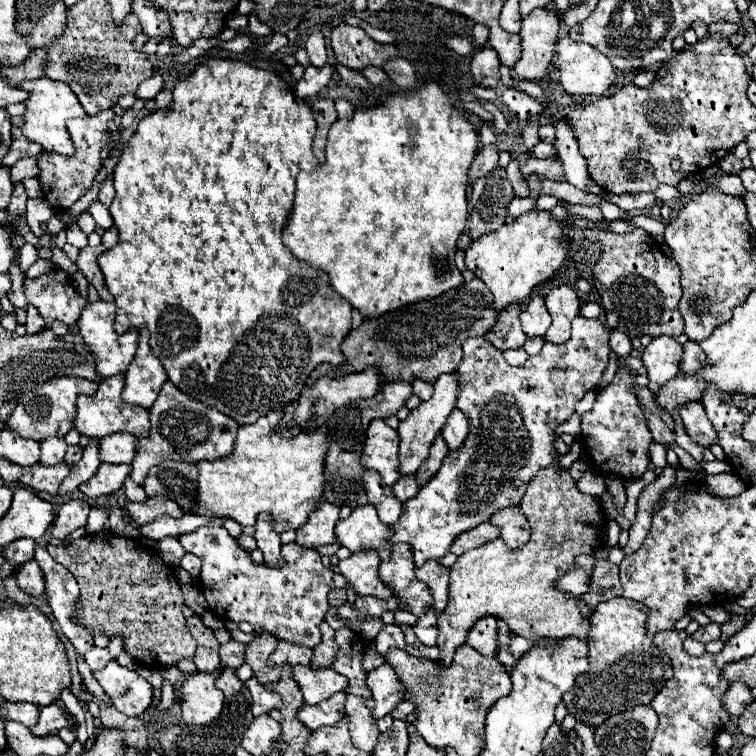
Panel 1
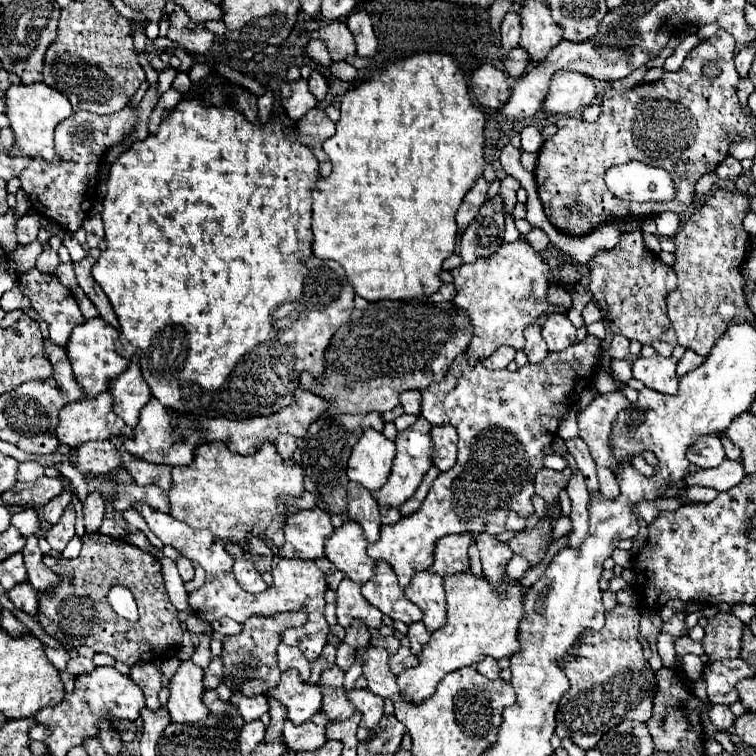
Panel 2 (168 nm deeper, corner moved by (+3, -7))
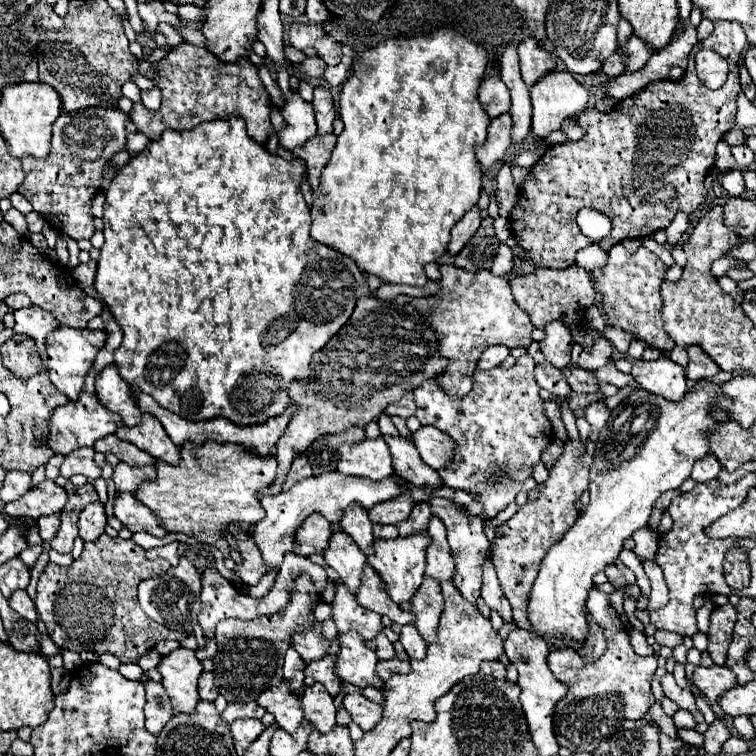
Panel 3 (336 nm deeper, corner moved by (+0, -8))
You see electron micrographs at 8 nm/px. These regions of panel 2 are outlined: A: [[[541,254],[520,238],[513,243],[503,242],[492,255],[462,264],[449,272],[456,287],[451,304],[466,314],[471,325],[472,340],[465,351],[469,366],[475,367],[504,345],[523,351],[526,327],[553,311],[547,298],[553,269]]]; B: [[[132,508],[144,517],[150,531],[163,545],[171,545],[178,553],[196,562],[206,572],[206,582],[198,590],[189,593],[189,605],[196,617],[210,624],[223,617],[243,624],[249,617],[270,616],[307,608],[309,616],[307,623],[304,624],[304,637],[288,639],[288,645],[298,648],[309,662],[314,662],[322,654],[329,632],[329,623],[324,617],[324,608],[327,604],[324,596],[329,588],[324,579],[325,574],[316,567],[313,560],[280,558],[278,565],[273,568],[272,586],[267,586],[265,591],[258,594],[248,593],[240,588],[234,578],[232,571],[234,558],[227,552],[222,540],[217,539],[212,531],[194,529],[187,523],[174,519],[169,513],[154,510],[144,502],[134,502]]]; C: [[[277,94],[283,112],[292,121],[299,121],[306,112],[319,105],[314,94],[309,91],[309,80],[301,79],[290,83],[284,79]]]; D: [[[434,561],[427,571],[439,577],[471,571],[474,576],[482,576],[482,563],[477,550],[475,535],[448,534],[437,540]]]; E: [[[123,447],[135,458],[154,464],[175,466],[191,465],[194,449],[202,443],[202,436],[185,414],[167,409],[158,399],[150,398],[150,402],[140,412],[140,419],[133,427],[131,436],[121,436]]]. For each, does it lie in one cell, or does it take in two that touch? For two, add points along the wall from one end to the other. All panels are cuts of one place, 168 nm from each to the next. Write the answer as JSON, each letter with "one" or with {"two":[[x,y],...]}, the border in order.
{"A":"one","B":"one","C":"one","D":{"two":[[474,538],[467,547],[469,570]]},"E":"one"}

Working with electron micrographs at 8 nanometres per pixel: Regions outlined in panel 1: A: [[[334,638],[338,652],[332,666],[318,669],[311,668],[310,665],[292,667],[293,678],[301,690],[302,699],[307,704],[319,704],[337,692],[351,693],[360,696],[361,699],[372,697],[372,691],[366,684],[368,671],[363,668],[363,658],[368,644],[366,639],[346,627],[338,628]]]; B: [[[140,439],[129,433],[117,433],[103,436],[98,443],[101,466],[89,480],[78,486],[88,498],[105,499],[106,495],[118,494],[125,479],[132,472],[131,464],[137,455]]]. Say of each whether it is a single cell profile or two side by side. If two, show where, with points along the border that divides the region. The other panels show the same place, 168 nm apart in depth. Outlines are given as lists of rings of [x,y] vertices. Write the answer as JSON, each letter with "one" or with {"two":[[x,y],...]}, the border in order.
{"A":{"two":[[331,667],[348,680],[347,692]]},"B":{"two":[[102,463],[128,463],[130,465]]}}

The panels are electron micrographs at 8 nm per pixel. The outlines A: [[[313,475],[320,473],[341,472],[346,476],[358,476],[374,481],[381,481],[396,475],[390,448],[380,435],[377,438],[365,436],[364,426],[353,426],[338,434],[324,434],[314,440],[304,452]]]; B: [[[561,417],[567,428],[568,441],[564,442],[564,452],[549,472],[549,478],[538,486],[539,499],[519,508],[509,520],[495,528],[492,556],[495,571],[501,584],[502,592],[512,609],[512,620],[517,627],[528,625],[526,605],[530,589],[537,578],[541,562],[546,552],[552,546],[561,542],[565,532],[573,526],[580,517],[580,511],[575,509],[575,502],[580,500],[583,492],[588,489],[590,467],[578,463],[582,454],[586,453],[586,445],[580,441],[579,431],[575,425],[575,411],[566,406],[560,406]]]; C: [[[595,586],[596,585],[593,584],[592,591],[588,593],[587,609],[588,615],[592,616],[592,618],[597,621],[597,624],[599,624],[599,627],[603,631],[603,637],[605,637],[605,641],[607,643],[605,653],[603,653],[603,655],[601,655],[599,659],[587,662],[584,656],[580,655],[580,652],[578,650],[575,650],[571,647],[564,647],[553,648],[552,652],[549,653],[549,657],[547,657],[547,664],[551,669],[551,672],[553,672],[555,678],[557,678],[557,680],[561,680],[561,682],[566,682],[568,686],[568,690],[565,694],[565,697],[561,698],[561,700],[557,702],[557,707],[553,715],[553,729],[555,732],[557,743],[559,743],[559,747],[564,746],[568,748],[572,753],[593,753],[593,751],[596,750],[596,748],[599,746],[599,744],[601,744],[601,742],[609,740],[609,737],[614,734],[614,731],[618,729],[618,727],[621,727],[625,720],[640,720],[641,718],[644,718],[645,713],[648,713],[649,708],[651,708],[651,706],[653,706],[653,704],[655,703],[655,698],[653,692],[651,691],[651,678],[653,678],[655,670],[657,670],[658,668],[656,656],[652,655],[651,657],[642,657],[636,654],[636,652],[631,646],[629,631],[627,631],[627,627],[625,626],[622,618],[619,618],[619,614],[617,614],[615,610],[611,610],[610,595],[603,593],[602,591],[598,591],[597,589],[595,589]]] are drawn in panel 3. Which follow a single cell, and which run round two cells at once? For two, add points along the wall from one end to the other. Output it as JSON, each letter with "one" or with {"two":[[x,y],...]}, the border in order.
{"A":{"two":[[366,437],[352,444],[342,444],[338,448],[337,470]]},"B":"one","C":"one"}

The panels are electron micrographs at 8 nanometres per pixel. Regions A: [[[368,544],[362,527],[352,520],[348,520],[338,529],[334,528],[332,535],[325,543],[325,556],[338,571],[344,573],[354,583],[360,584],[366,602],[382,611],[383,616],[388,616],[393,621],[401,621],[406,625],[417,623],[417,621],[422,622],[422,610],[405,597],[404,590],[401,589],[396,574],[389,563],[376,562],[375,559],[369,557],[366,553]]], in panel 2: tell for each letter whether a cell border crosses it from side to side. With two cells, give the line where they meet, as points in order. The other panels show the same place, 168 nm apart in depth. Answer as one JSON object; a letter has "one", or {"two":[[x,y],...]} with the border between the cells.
{"A":{"two":[[377,562],[373,568],[373,577],[361,586]]}}

